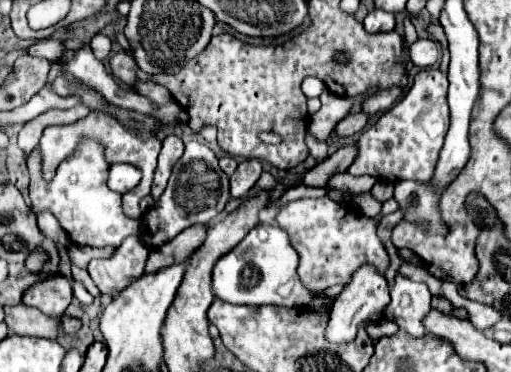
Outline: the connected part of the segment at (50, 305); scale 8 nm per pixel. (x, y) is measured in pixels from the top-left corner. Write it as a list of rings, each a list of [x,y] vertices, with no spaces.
[[[55,276],[47,282],[31,286],[23,296],[23,304],[39,308],[43,314],[51,318],[61,318],[67,306],[71,304],[71,298],[73,290],[69,280],[65,276]]]

